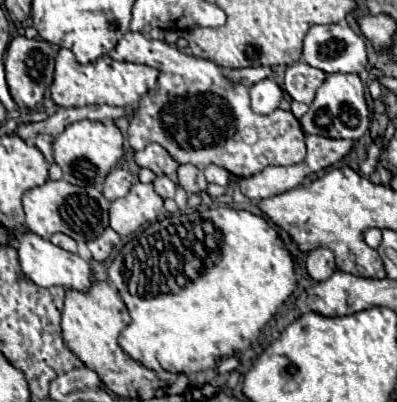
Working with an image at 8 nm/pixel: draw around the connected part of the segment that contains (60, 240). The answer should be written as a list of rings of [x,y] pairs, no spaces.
[[[54,234],[52,238],[50,238],[50,242],[52,244],[56,244],[56,246],[60,246],[60,248],[64,248],[64,250],[68,250],[68,252],[74,252],[76,254],[76,242],[70,238],[70,236],[66,236],[66,234]]]

